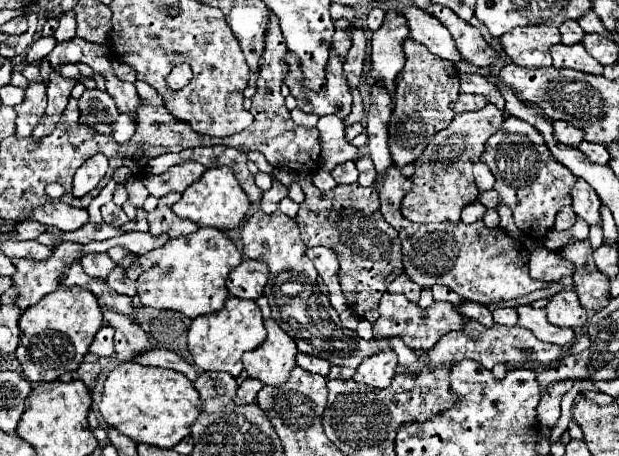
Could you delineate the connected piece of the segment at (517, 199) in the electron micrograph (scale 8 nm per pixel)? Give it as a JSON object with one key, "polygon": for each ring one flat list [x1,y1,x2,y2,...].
{"polygon":[[509,115,501,129,489,137,487,145,485,145,485,151,481,155,481,161,489,165,491,173,495,175,495,191,499,193,499,203,505,203,511,213,513,213,513,219,515,219,515,225,533,241,543,241,545,235,553,229,555,225,555,215,559,213,561,207,565,205,571,205,571,189,573,185,577,183,577,177,565,167,561,165,559,161,553,159,553,155,549,153,547,145,543,143,543,135,533,129,529,123]]}

